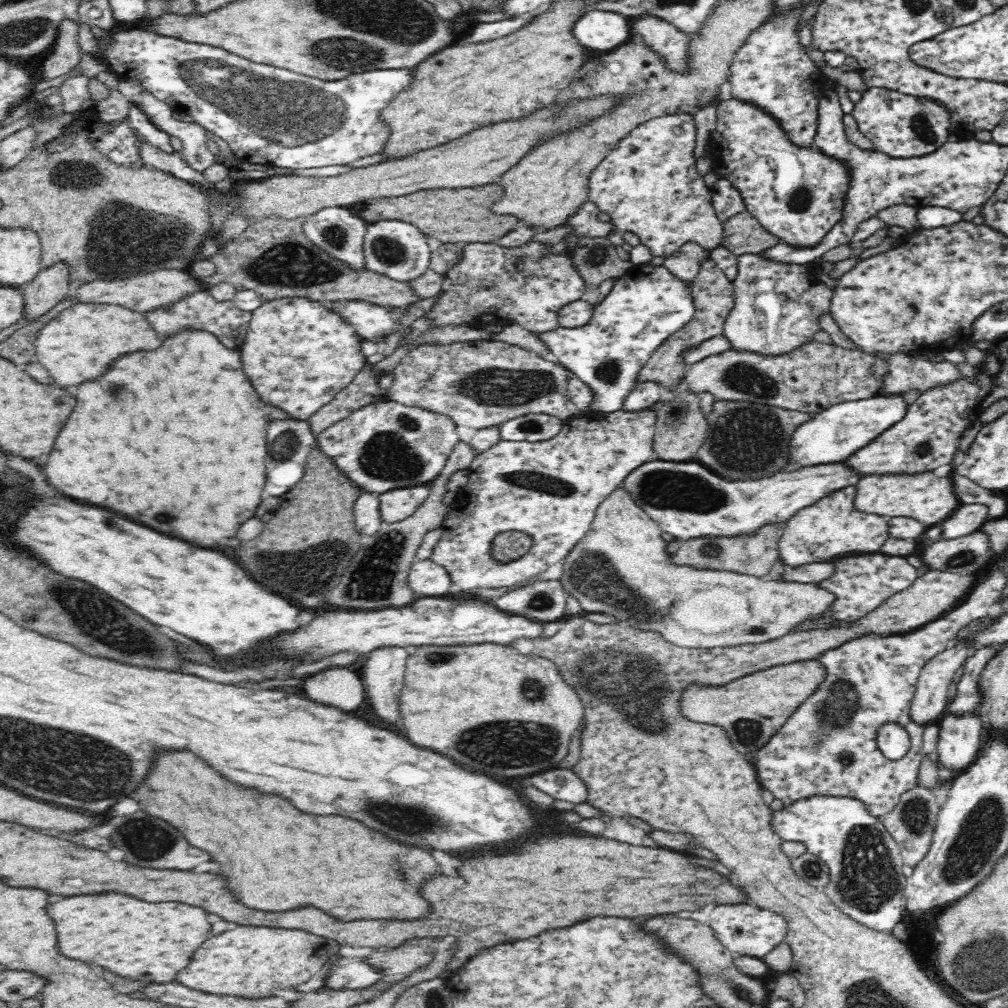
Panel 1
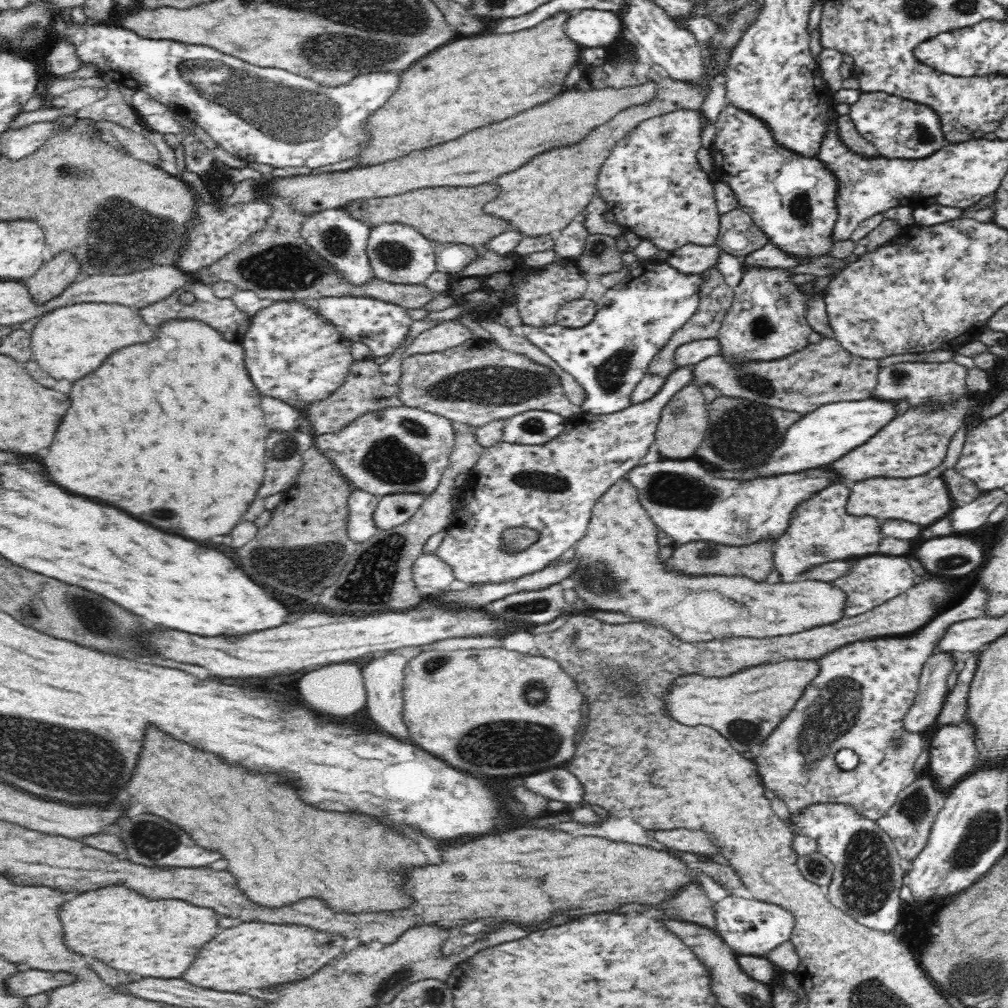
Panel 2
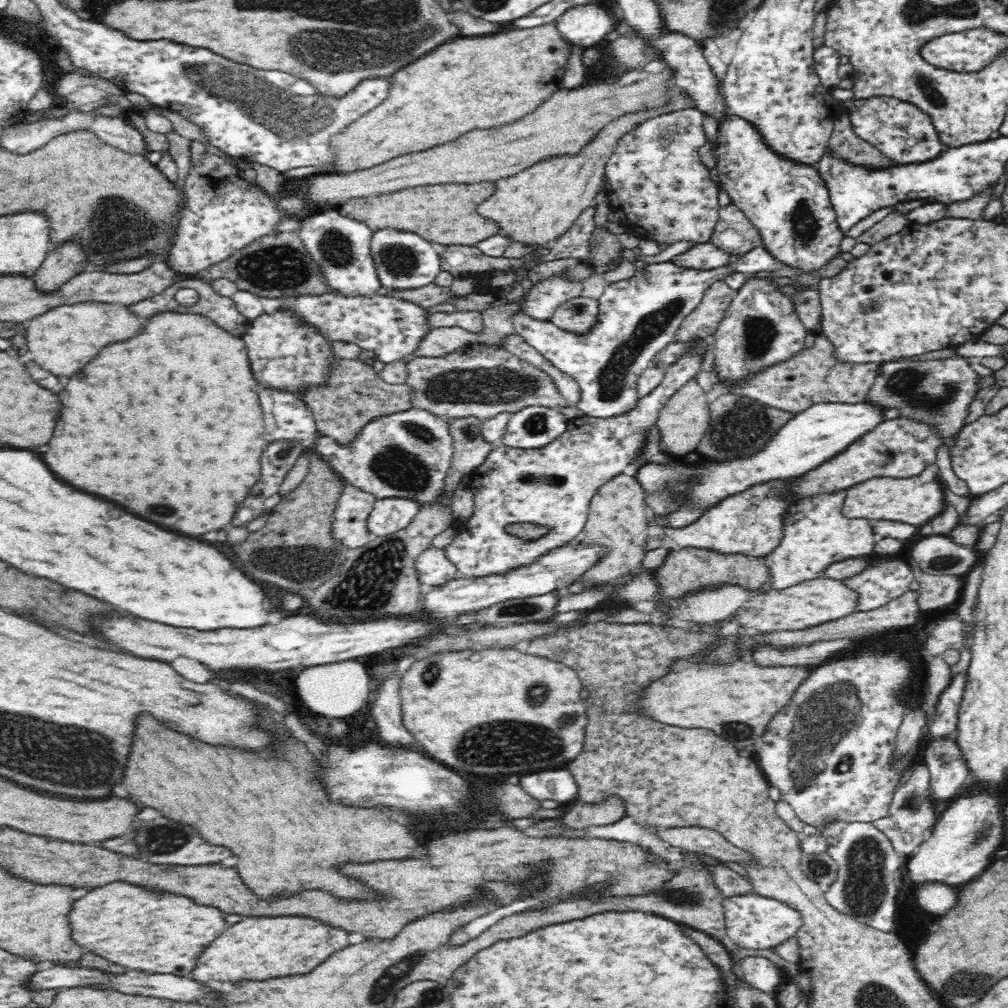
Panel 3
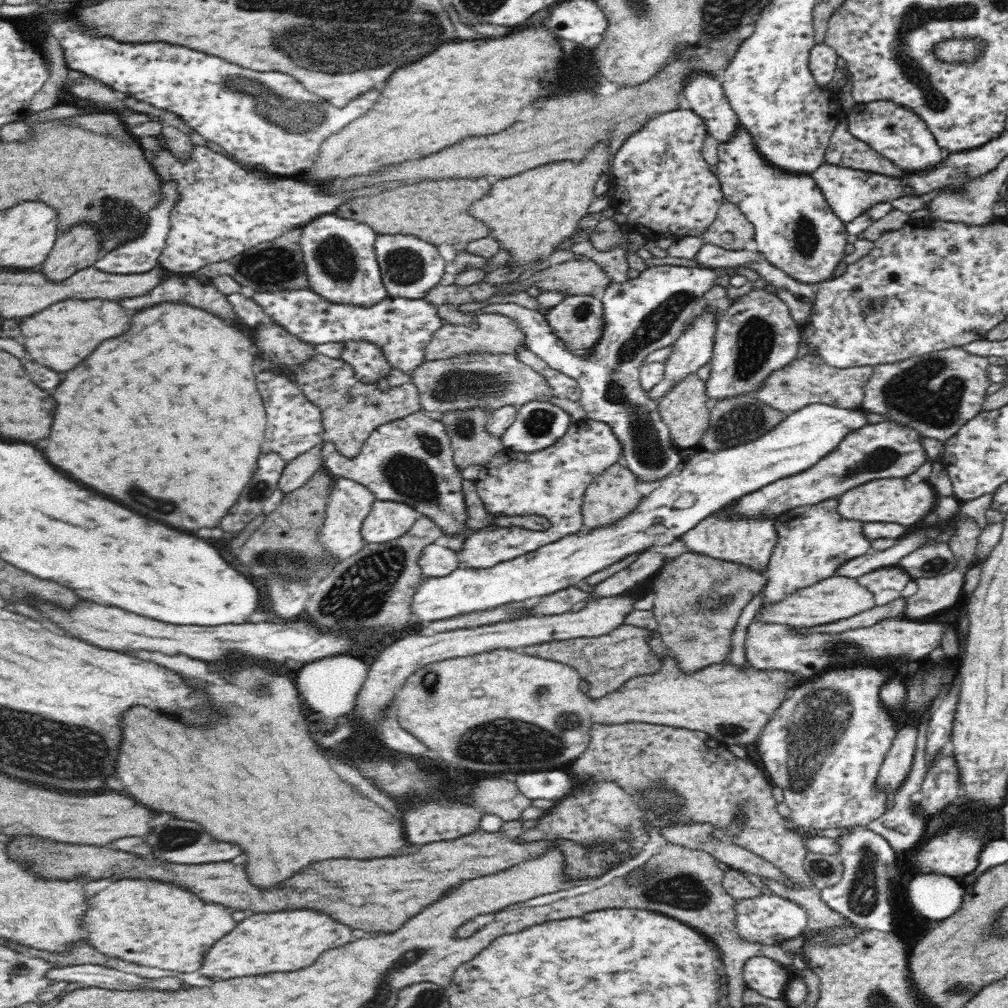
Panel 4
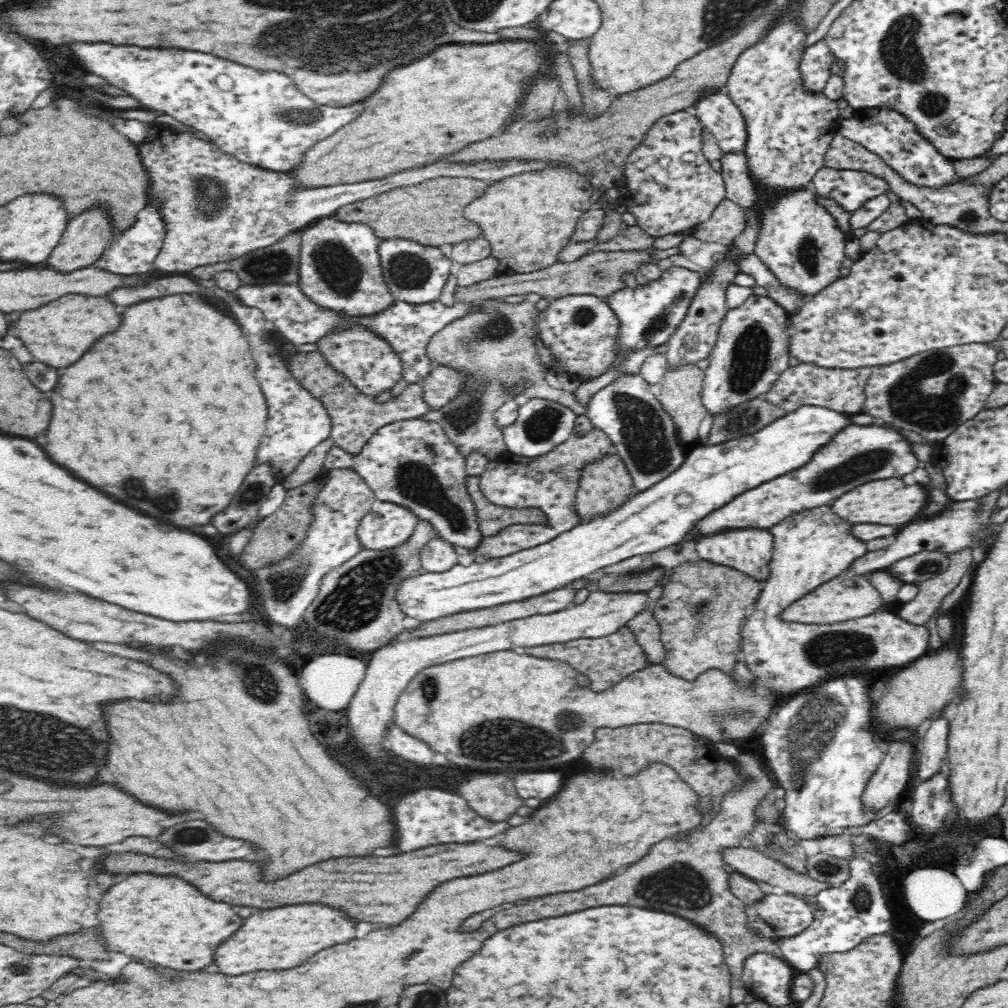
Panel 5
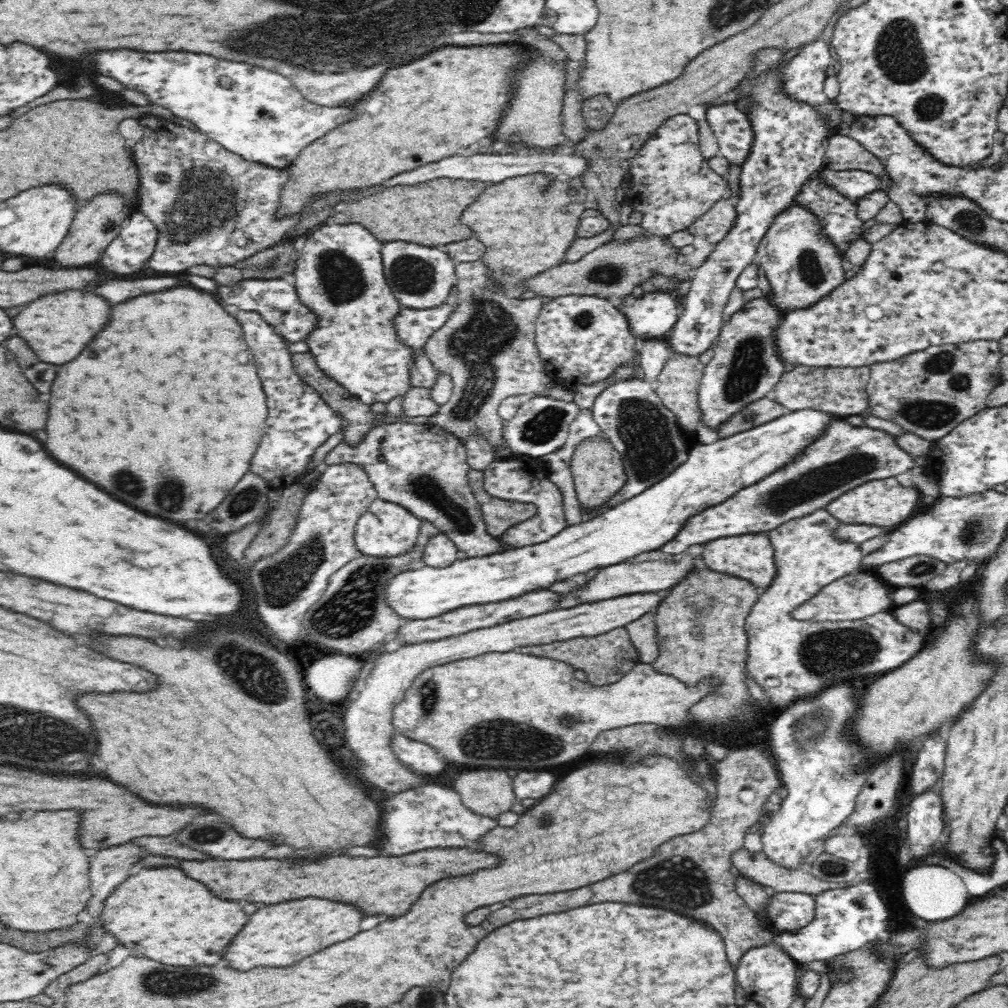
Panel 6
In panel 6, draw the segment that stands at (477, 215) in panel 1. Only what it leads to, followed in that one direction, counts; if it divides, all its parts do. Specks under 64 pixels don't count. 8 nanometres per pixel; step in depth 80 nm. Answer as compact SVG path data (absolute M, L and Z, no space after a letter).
M436 178L416 186L394 186L348 204L348 210L331 215L326 224L357 223L370 230L383 243L406 240L422 246L437 247L440 244L460 242L474 236L468 226L462 226L460 214L484 192L484 186L486 184L482 182L450 178Z

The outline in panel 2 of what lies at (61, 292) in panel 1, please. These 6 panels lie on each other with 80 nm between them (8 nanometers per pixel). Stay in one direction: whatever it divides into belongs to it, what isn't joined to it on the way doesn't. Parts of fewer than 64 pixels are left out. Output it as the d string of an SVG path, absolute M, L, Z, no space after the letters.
M68 252L47 259L38 272L24 281L34 305L45 305L44 302L60 296L81 274L76 258Z

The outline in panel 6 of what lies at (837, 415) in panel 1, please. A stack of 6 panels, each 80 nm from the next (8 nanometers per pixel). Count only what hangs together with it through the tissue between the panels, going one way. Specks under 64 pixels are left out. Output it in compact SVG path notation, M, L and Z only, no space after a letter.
M804 408L789 411L788 414L766 422L766 424L734 433L711 444L700 443L689 449L686 462L683 462L670 475L666 475L666 478L660 482L653 484L630 500L624 500L610 507L589 521L566 527L546 542L523 546L519 549L508 549L484 557L456 559L451 565L444 568L425 566L418 570L410 569L397 574L392 580L389 580L386 587L386 602L404 618L424 620L457 608L509 601L529 592L548 589L555 582L566 580L571 576L624 562L642 552L658 550L677 536L689 518L695 517L704 509L728 500L739 490L755 485L763 478L776 474L778 470L784 470L786 465L797 461L797 458L805 452L805 448L816 442L837 420L836 415L826 411Z

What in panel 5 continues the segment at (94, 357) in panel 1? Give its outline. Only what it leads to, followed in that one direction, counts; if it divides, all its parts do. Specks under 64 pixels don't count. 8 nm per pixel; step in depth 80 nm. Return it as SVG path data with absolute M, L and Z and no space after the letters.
M68 294L46 304L44 308L24 312L16 322L16 328L18 338L22 338L34 360L44 362L52 368L66 368L78 362L78 358L82 358L82 354L90 350L90 346L98 342L98 338L118 330L120 322L122 314L118 314L116 306L106 298Z

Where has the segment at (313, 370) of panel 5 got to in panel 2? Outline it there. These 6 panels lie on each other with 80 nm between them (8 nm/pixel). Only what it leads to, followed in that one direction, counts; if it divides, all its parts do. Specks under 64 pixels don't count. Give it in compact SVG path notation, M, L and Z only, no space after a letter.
M368 359L356 361L344 384L335 393L332 393L327 399L315 402L307 410L306 415L311 430L314 435L340 430L340 426L344 426L346 422L352 422L356 415L364 414L368 410L380 410L380 408L386 408L396 402L397 391L396 385L390 387L384 384L379 365L374 361Z

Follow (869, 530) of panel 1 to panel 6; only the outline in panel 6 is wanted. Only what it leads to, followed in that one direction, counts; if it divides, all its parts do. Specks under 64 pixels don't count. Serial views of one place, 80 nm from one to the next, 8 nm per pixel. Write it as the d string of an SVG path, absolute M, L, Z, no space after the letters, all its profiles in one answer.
M825 507L816 509L806 516L783 522L778 528L767 532L774 549L776 574L770 586L760 591L760 596L746 618L745 631L748 642L746 642L745 667L749 676L763 688L777 710L786 709L797 700L816 695L830 686L846 681L858 682L868 674L894 670L904 662L908 662L912 656L916 656L926 642L926 638L920 632L908 630L904 624L900 624L894 618L892 611L878 612L866 618L842 620L842 622L797 621L790 615L796 606L814 597L814 594L826 584L858 570L864 554L860 552L858 544L844 542L835 537L836 529L841 524L842 522L838 522L838 519L834 518Z

